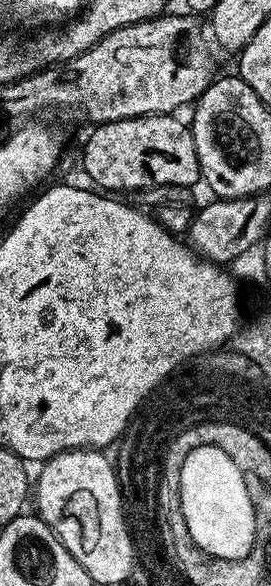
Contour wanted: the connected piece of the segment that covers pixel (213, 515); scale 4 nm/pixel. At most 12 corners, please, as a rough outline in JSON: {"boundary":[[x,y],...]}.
{"boundary":[[216,446],[187,451],[184,521],[207,556],[255,551],[247,477]]}

